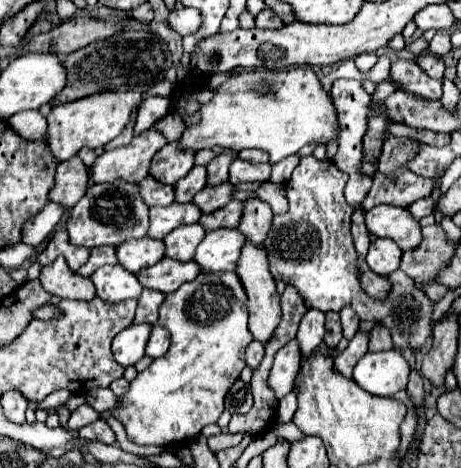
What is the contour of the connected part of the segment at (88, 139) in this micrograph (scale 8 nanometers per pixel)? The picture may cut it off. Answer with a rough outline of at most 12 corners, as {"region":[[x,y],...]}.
{"region":[[101,91],[57,103],[47,143],[65,161],[123,133],[137,91]]}

